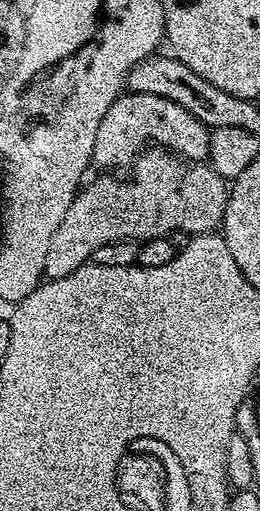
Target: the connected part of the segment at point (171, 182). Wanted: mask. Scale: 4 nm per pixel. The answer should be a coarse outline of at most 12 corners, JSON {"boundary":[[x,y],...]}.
{"boundary":[[149,148],[97,176],[47,248],[62,278],[95,248],[211,234],[227,182]]}

